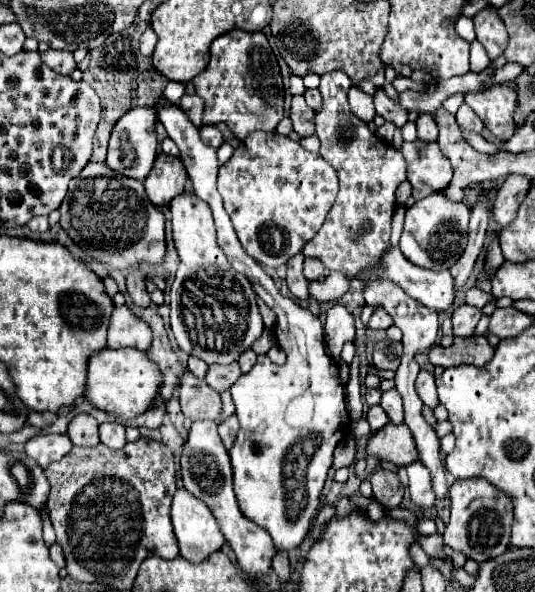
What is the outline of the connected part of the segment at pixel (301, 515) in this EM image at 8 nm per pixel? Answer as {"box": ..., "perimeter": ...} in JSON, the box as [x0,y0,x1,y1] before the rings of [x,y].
{"box":[159,105,349,553],"perimeter":[[[163,105],[159,109],[159,121],[165,125],[169,137],[181,151],[181,161],[193,183],[195,195],[213,211],[217,243],[225,251],[231,267],[241,271],[251,281],[255,293],[277,315],[275,337],[287,353],[287,361],[276,365],[267,355],[260,355],[253,369],[241,375],[241,379],[231,387],[241,429],[229,455],[241,513],[273,537],[277,551],[289,553],[307,535],[311,517],[319,507],[327,471],[331,469],[333,451],[349,431],[345,387],[339,377],[339,367],[325,353],[319,317],[293,299],[283,297],[275,287],[275,281],[253,257],[245,253],[241,241],[237,239],[231,219],[223,207],[223,199],[217,191],[217,151],[201,141],[197,127],[189,123],[187,115],[179,107]]]}

